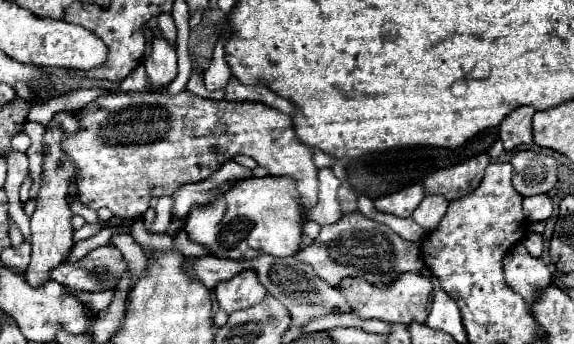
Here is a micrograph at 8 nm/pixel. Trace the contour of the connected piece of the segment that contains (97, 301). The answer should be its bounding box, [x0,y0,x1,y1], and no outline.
[69,289,113,313]

